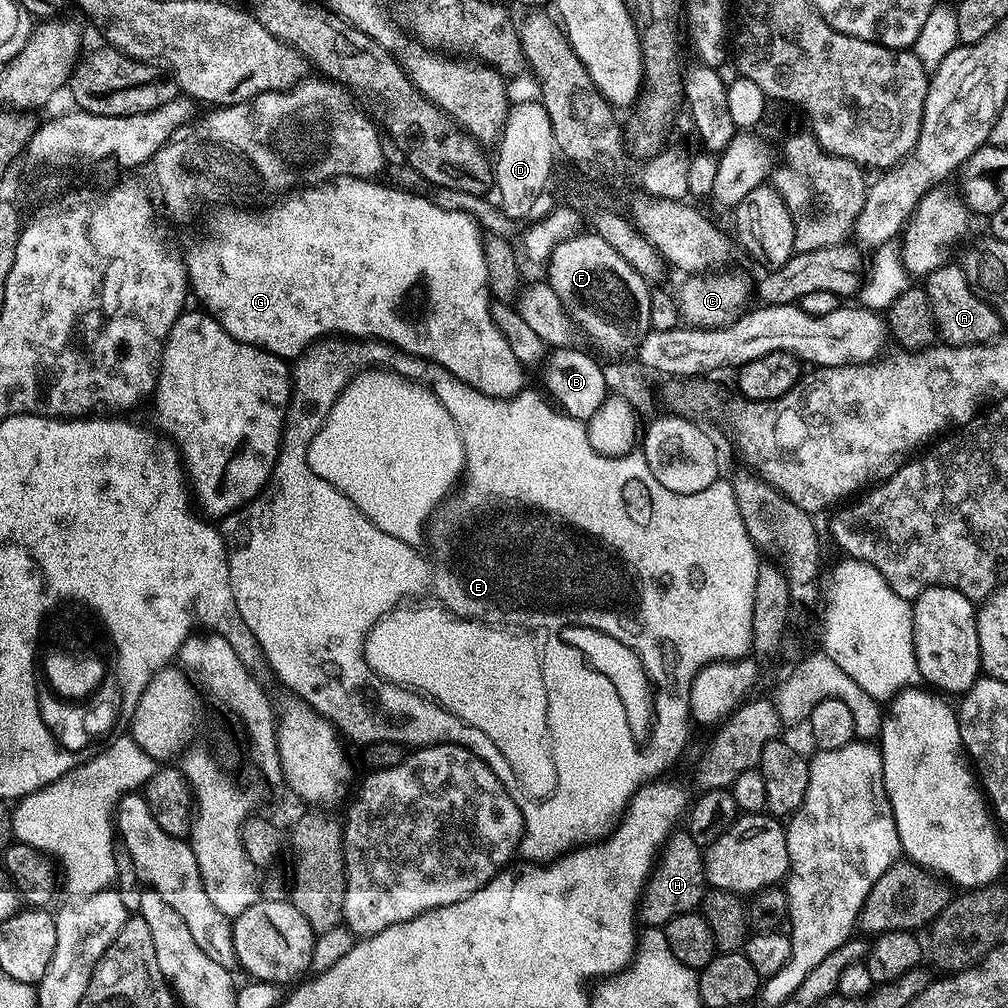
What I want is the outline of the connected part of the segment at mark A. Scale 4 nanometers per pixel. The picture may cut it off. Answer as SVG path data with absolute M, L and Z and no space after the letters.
M949 262L926 278L926 291L934 310L939 339L948 346L986 344L1001 335L1000 314L977 289L973 281L956 265Z

